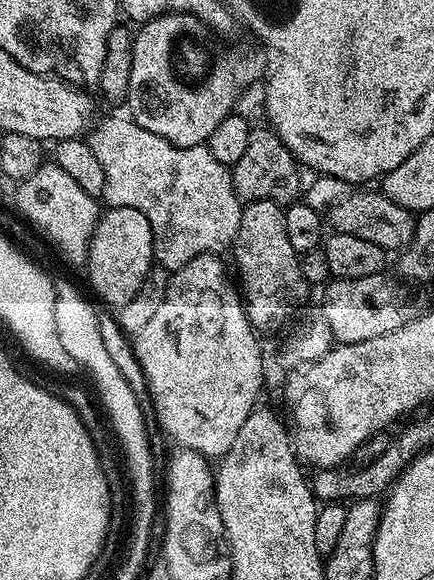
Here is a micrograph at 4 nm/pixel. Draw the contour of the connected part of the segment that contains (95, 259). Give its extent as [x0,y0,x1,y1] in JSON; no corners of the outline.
[87,207,155,309]

